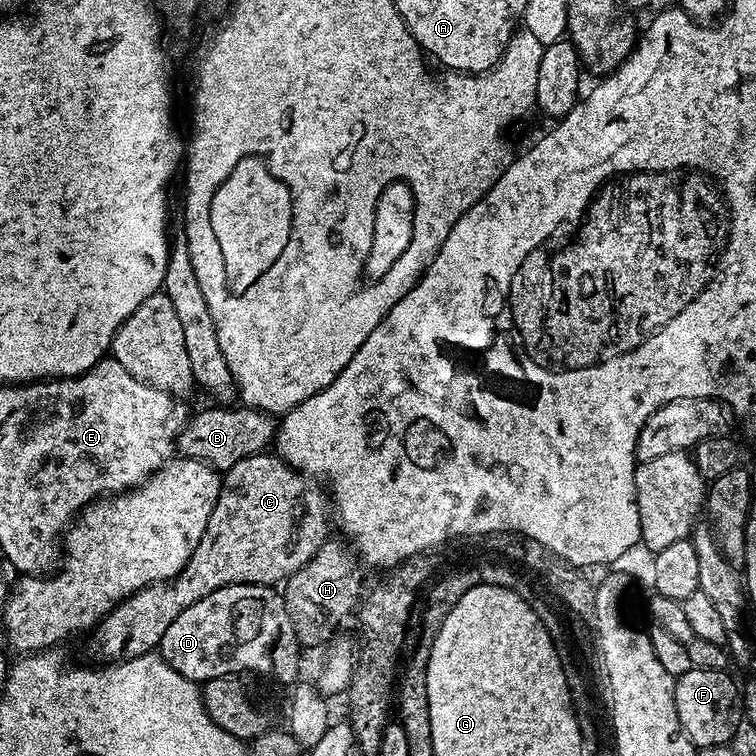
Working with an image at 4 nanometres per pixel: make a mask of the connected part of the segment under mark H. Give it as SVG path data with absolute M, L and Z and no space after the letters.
M329 538L320 547L318 554L306 562L306 566L299 568L282 584L286 612L293 623L294 634L298 634L298 642L305 649L316 648L319 644L327 645L337 635L336 627L351 612L353 615L357 611L362 600L361 565L353 549L343 539L340 540Z

